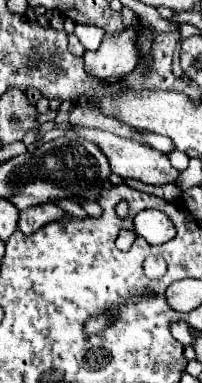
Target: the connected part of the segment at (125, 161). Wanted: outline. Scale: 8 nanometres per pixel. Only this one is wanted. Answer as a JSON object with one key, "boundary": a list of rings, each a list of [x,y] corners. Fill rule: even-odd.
{"boundary":[[[72,127],[72,131],[80,139],[88,139],[88,141],[96,143],[100,147],[100,151],[104,151],[104,155],[108,157],[112,173],[120,175],[122,179],[132,177],[132,179],[138,179],[146,185],[166,185],[166,183],[176,183],[176,179],[178,179],[178,169],[174,169],[170,165],[168,155],[148,147],[146,143],[142,143],[138,139],[124,139],[114,133],[100,131],[100,129],[88,129],[88,127]]]}

